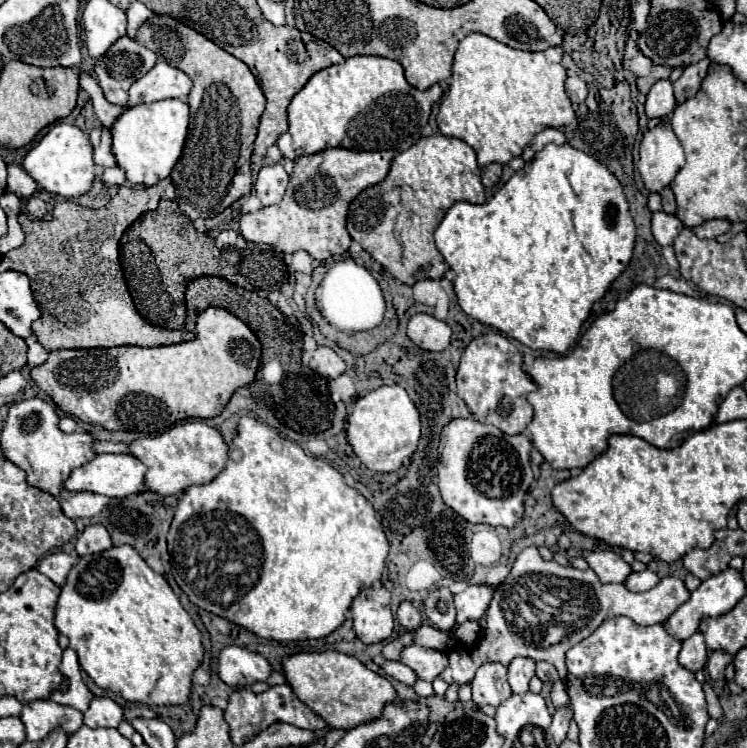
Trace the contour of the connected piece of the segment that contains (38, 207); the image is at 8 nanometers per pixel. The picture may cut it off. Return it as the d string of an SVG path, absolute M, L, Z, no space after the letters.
M32 195L32 197L28 199L28 203L26 203L26 213L30 213L32 217L42 219L42 217L48 213L48 205L46 205L46 201L42 201L40 197Z

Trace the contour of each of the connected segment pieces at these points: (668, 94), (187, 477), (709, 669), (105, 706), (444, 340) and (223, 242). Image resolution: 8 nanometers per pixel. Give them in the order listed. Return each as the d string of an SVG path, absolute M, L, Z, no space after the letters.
M668 79L656 81L646 95L646 115L650 119L666 117L676 107L676 99L672 93L672 83Z
M200 419L174 425L158 437L136 439L130 445L96 441L94 451L96 453L132 453L134 457L138 457L148 467L146 487L160 495L174 495L192 485L210 483L214 477L222 473L228 461L228 445L224 443L222 433Z
M722 649L718 651L712 651L710 653L710 659L706 663L706 675L710 681L718 681L718 679L724 679L724 667L730 663L730 655Z
M94 697L84 711L84 725L90 729L98 727L118 727L122 721L122 707L110 697Z
M416 313L408 321L408 337L426 351L444 351L450 345L450 327L428 313Z
M226 229L226 231L222 231L222 233L216 237L216 247L218 247L218 249L236 247L236 239L238 239L238 233L232 231L232 229Z

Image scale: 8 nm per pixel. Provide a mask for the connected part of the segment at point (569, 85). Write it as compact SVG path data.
M574 75L574 77L568 77L566 79L566 93L568 93L570 101L574 105L578 105L578 103L582 103L586 99L588 89L586 89L586 83L578 75Z

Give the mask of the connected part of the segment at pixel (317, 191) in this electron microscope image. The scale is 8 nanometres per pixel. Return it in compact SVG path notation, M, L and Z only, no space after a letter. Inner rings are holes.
M338 147L296 159L284 199L256 213L242 215L240 235L252 243L272 245L282 253L306 251L318 261L346 253L352 243L346 231L348 205L360 191L388 175L392 157L394 151L348 151Z

